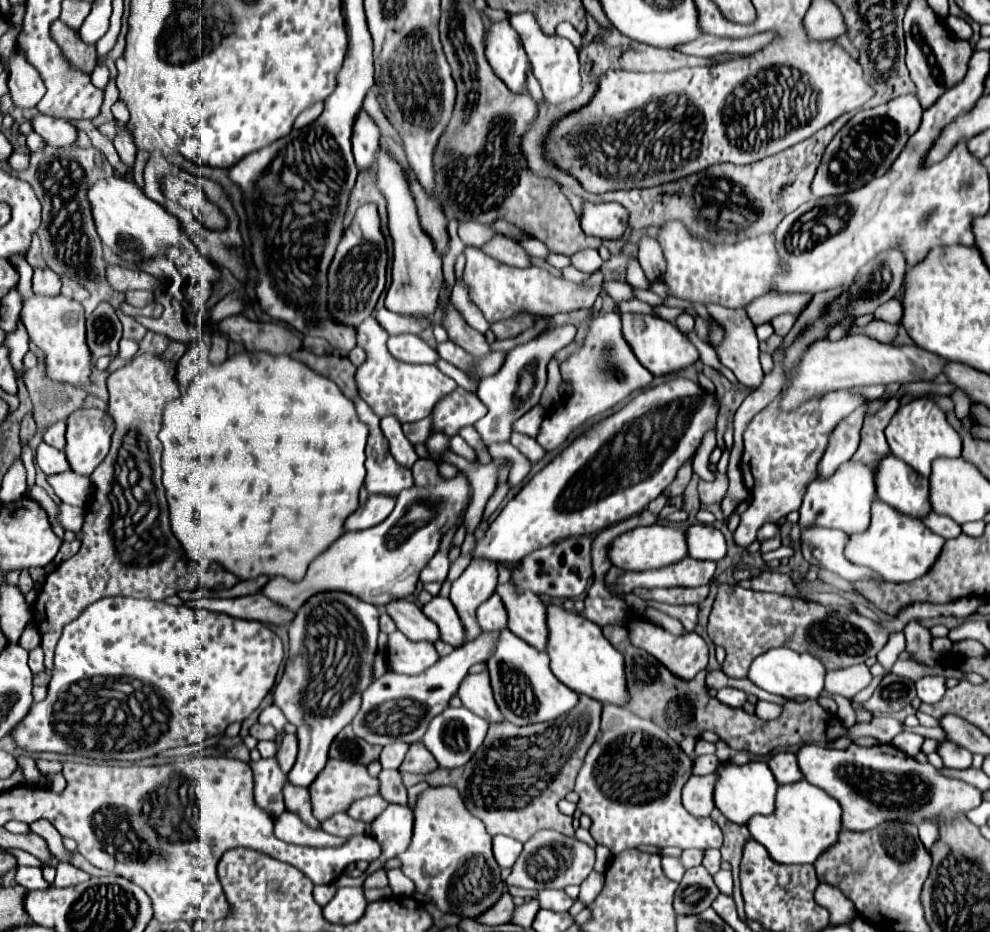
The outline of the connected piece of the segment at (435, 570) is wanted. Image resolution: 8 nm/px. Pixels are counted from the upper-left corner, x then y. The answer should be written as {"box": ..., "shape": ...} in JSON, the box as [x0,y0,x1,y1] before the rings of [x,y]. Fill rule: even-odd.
{"box":[420,536,452,584],"shape":[[[446,536],[442,540],[442,546],[438,550],[438,554],[432,558],[432,562],[428,562],[428,566],[422,570],[420,574],[420,580],[426,584],[426,582],[444,582],[446,576],[448,576],[448,568],[450,568],[450,562],[448,562],[448,546],[452,542],[452,536]]]}

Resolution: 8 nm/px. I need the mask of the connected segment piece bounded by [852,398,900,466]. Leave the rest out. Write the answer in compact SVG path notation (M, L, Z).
M890 398L880 410L866 416L864 428L862 428L862 442L860 442L860 448L856 450L856 454L852 456L852 460L860 460L864 464L876 466L884 456L888 456L890 448L884 438L884 428L892 420L898 406L900 406L900 400Z

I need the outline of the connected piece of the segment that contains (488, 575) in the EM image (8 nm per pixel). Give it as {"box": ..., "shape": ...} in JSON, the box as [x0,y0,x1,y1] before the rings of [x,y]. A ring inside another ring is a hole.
{"box":[450,558,498,642],"shape":[[[472,558],[470,566],[462,572],[462,576],[452,582],[450,600],[466,626],[464,642],[468,642],[468,634],[482,634],[476,622],[476,610],[494,594],[496,584],[498,584],[496,564],[488,562],[486,558],[482,560]]]}

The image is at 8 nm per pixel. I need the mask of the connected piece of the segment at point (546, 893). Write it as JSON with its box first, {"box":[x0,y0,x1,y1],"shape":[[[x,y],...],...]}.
{"box":[538,890,572,912],"shape":[[[538,890],[538,904],[540,908],[548,908],[554,912],[568,912],[572,906],[572,898],[566,896],[564,890]]]}

